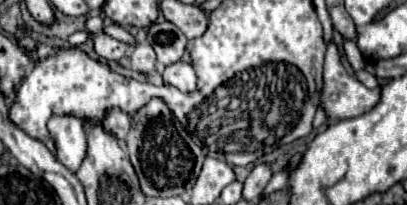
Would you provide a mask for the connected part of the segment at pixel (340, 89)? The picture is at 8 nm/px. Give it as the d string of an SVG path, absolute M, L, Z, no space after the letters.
M334 40L328 42L326 62L324 62L324 88L320 94L320 108L324 108L328 120L336 122L336 120L346 120L346 118L356 118L356 116L372 110L378 100L380 100L380 88L368 90L358 78L350 76L340 62L338 46L334 44Z

